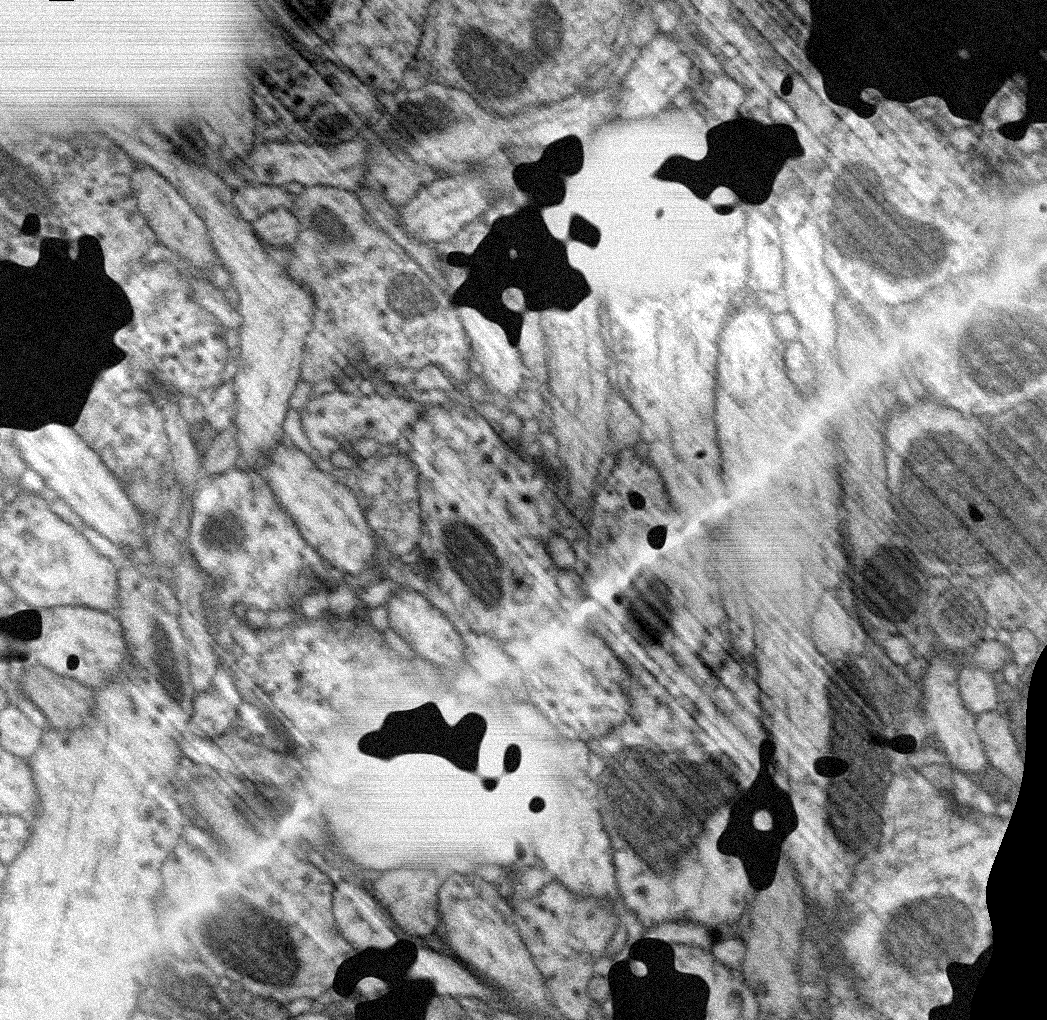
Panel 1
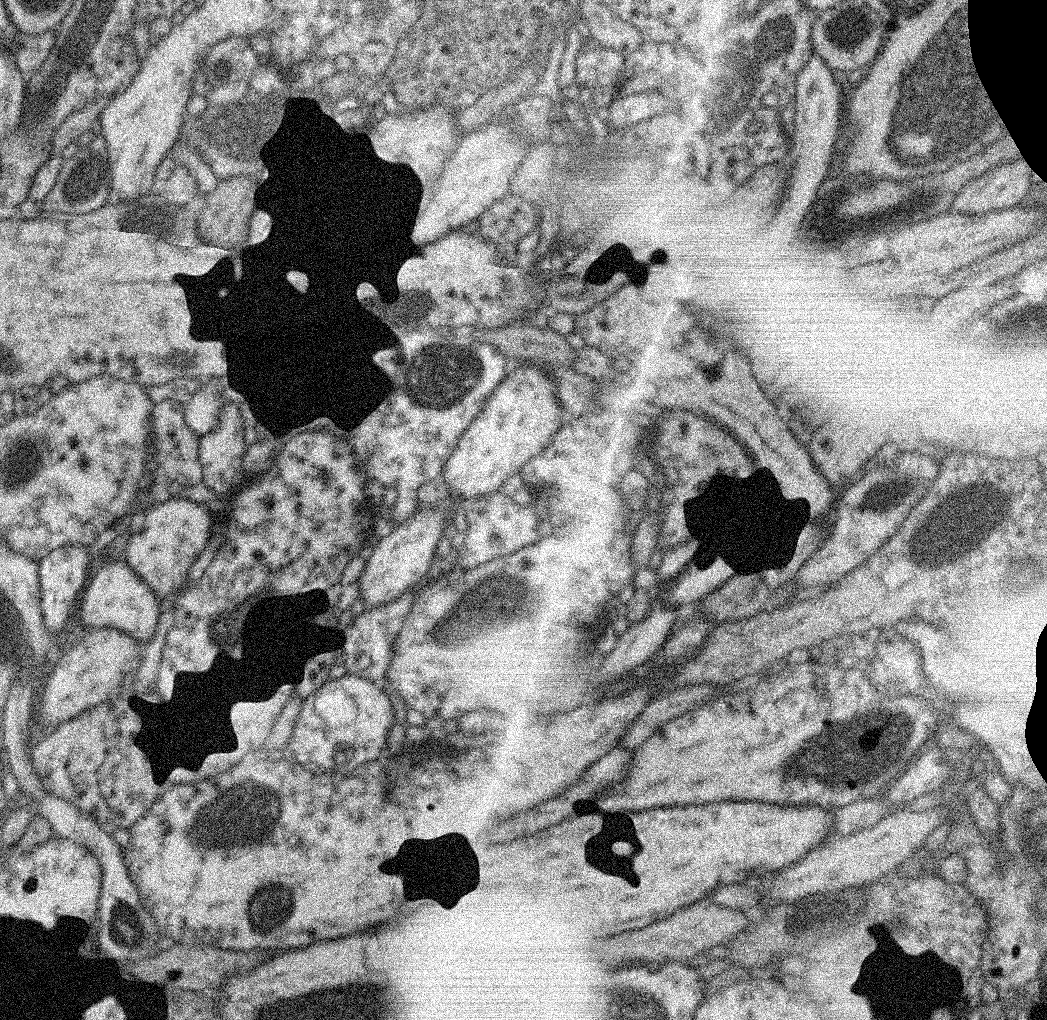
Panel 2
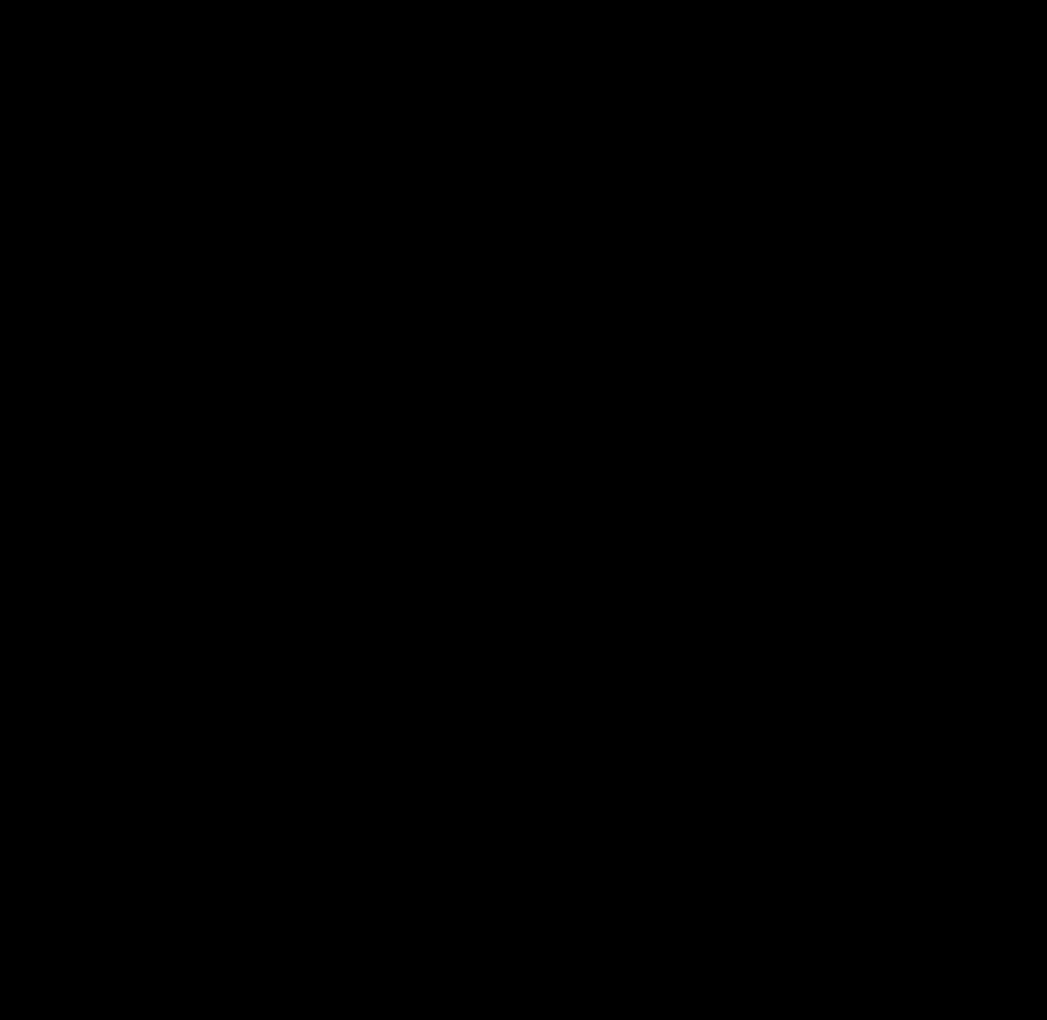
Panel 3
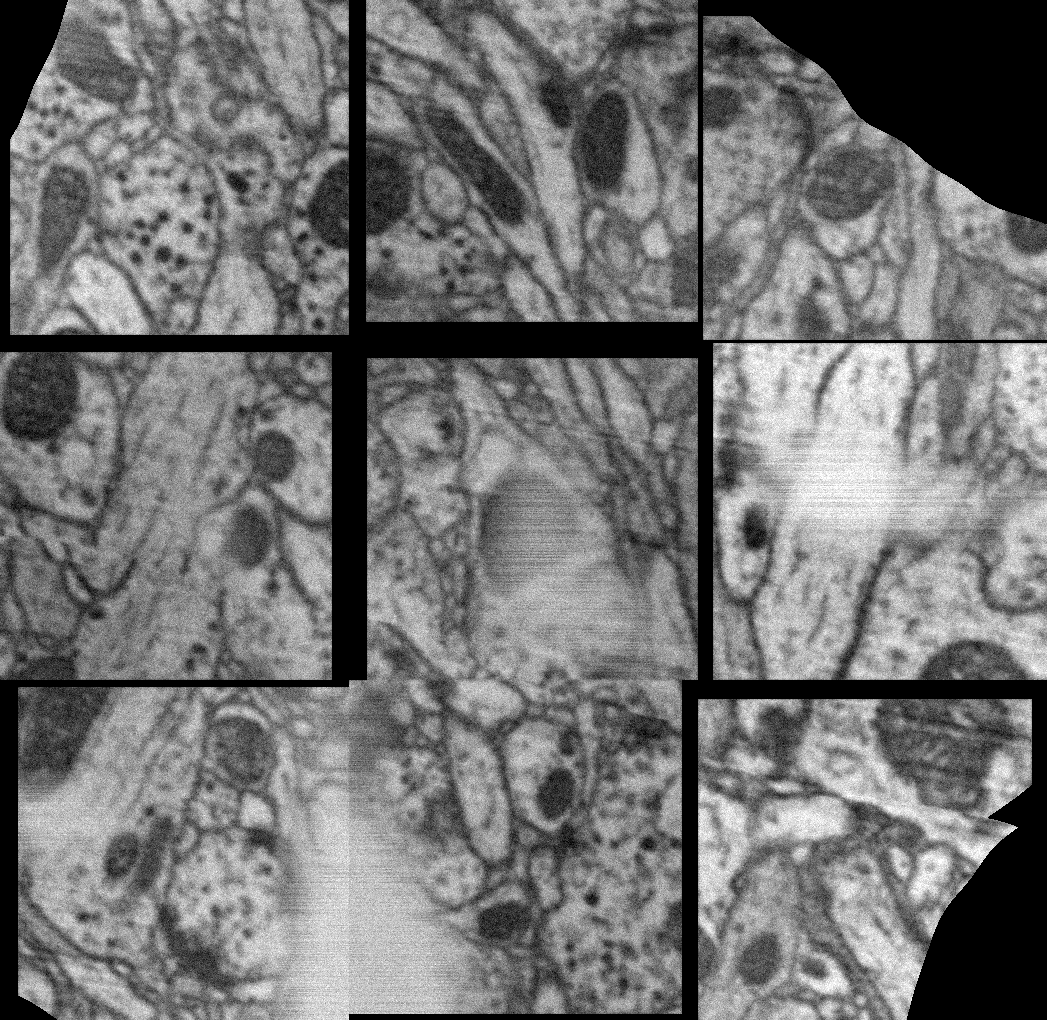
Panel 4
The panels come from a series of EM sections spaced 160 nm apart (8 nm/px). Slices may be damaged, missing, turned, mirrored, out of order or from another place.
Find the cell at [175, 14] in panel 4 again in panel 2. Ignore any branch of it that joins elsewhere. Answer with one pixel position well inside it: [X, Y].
[817, 94]

